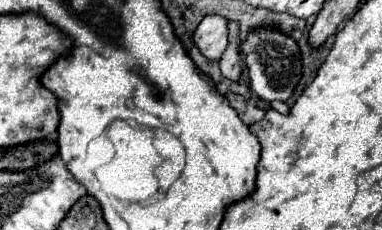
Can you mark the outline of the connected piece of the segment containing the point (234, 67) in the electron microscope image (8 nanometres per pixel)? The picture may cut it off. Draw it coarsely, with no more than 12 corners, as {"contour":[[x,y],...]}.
{"contour":[[229,20],[229,44],[219,60],[221,74],[241,78],[239,24]]}

